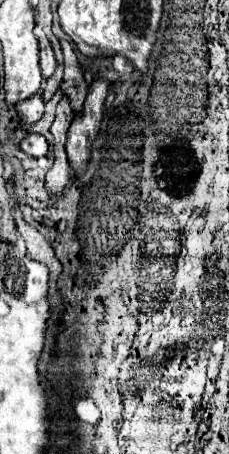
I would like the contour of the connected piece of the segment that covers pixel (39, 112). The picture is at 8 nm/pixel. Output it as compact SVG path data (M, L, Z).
M40 94L28 98L20 104L18 106L18 116L20 116L20 124L24 124L24 126L30 126L30 124L38 122L44 116L44 102L42 102Z

